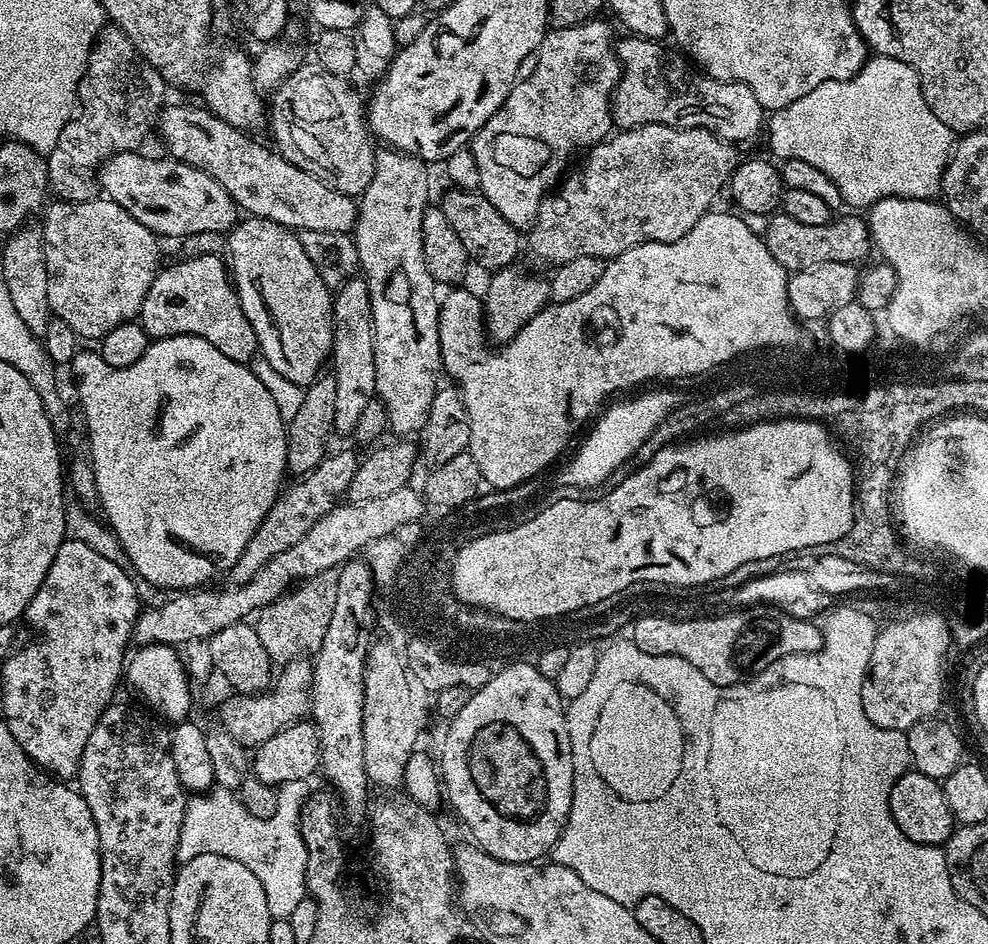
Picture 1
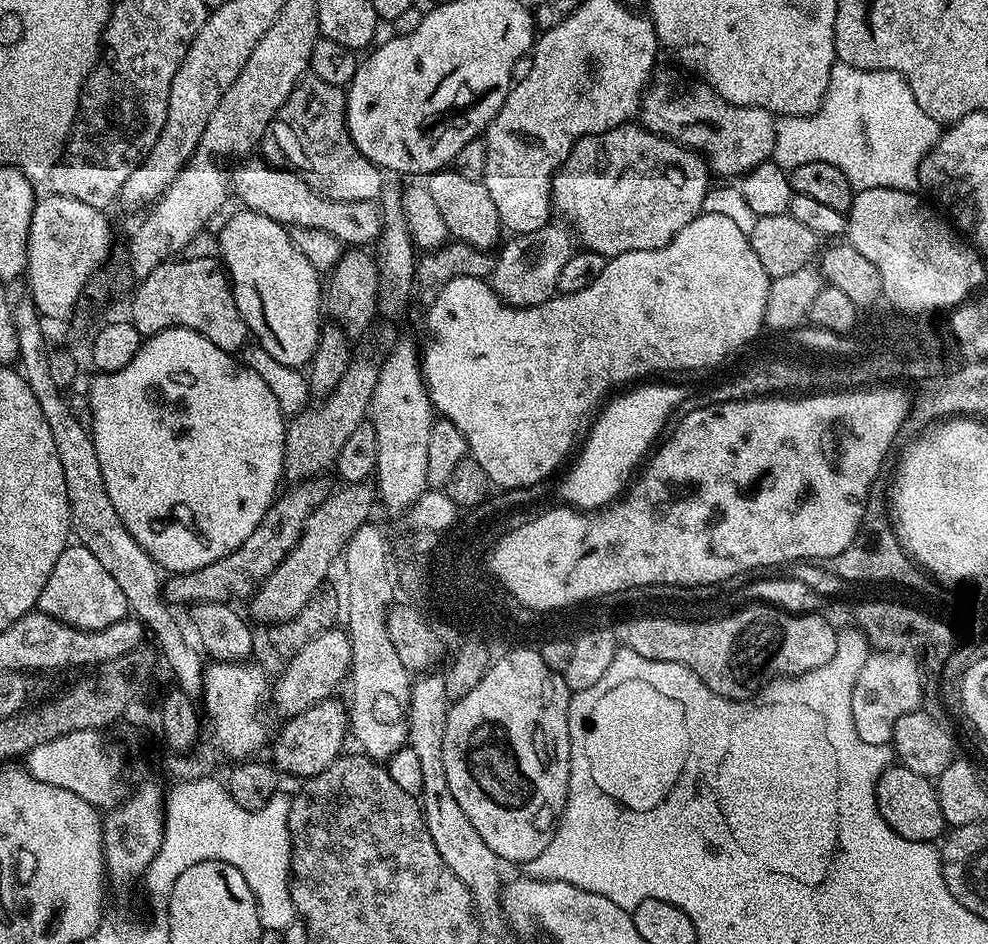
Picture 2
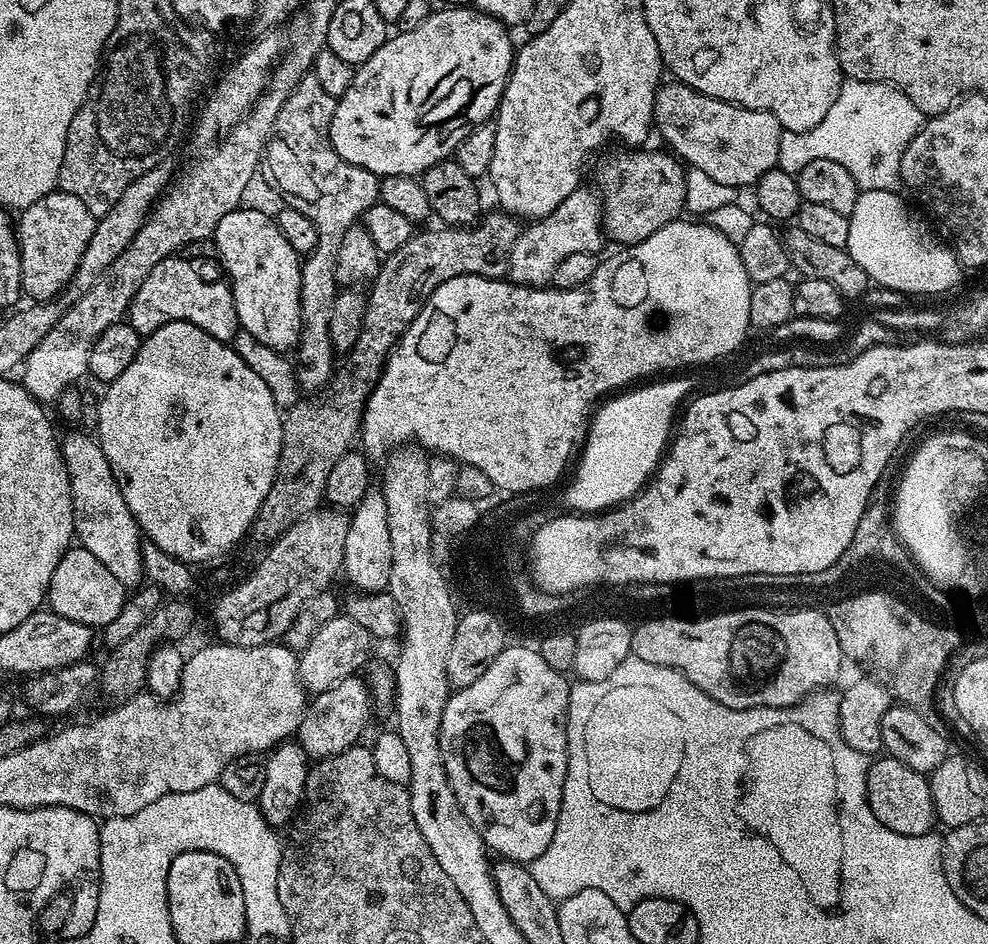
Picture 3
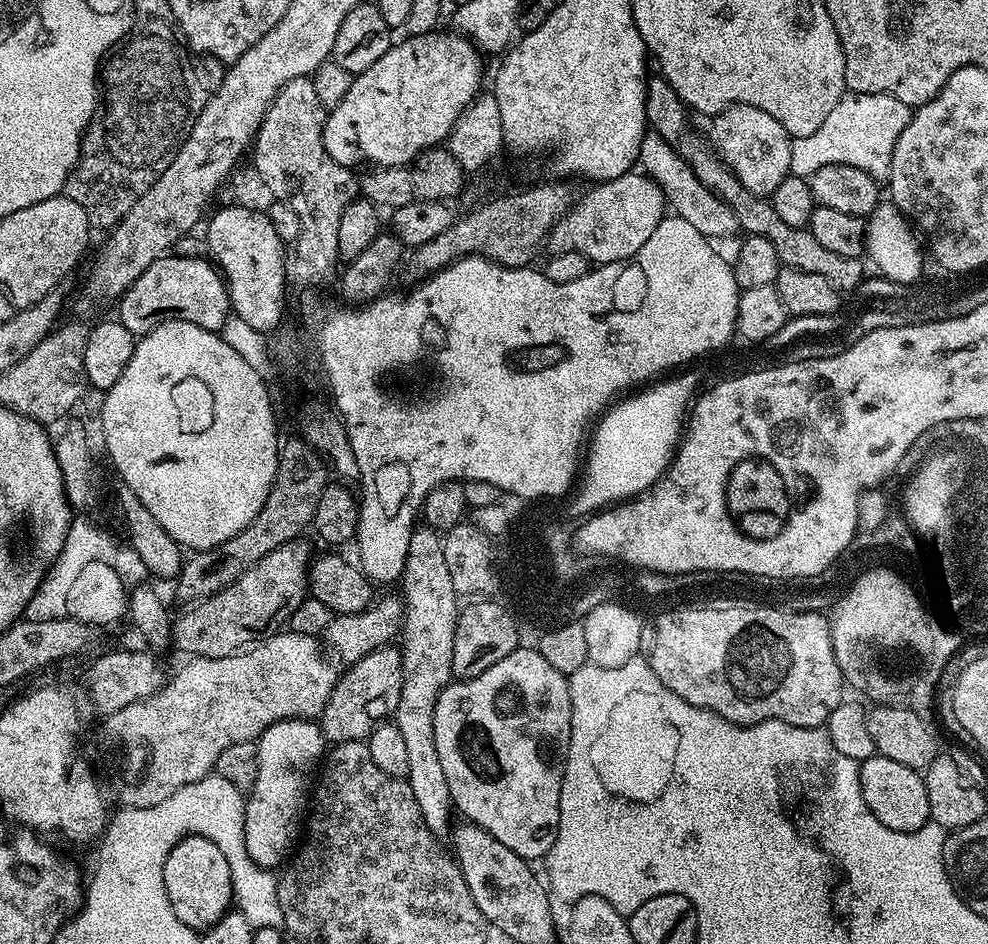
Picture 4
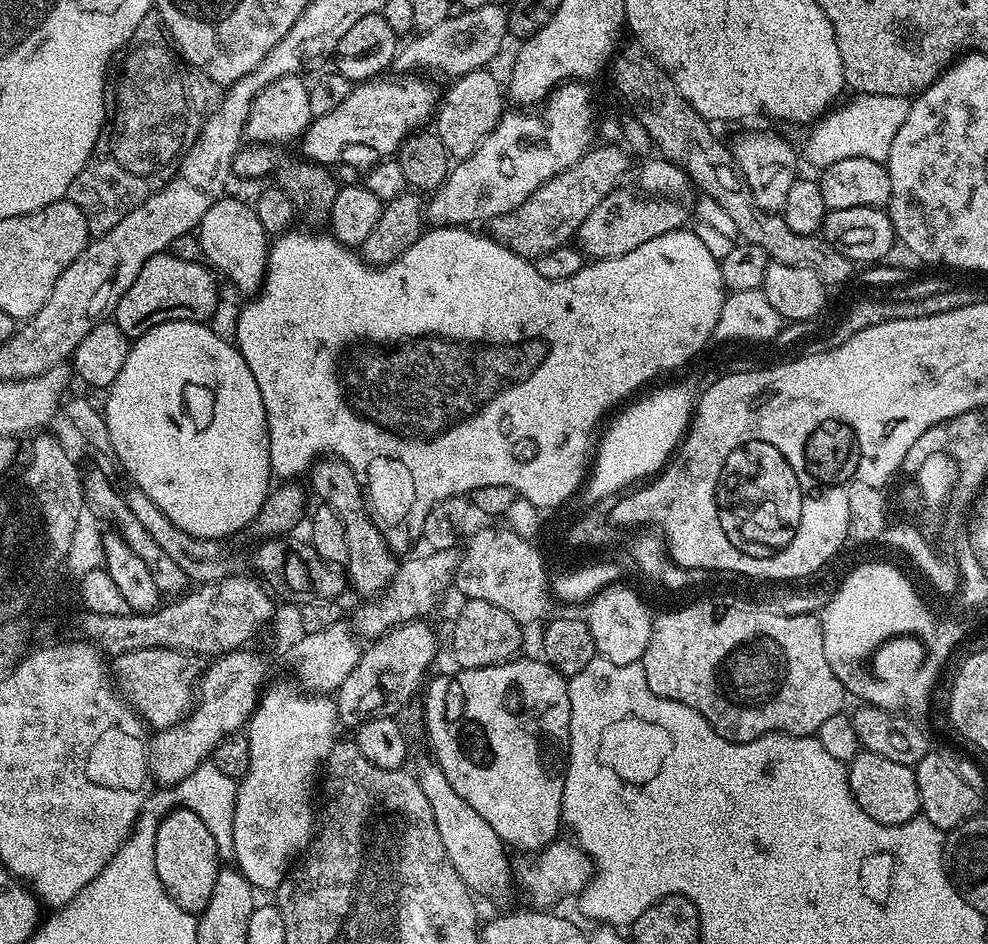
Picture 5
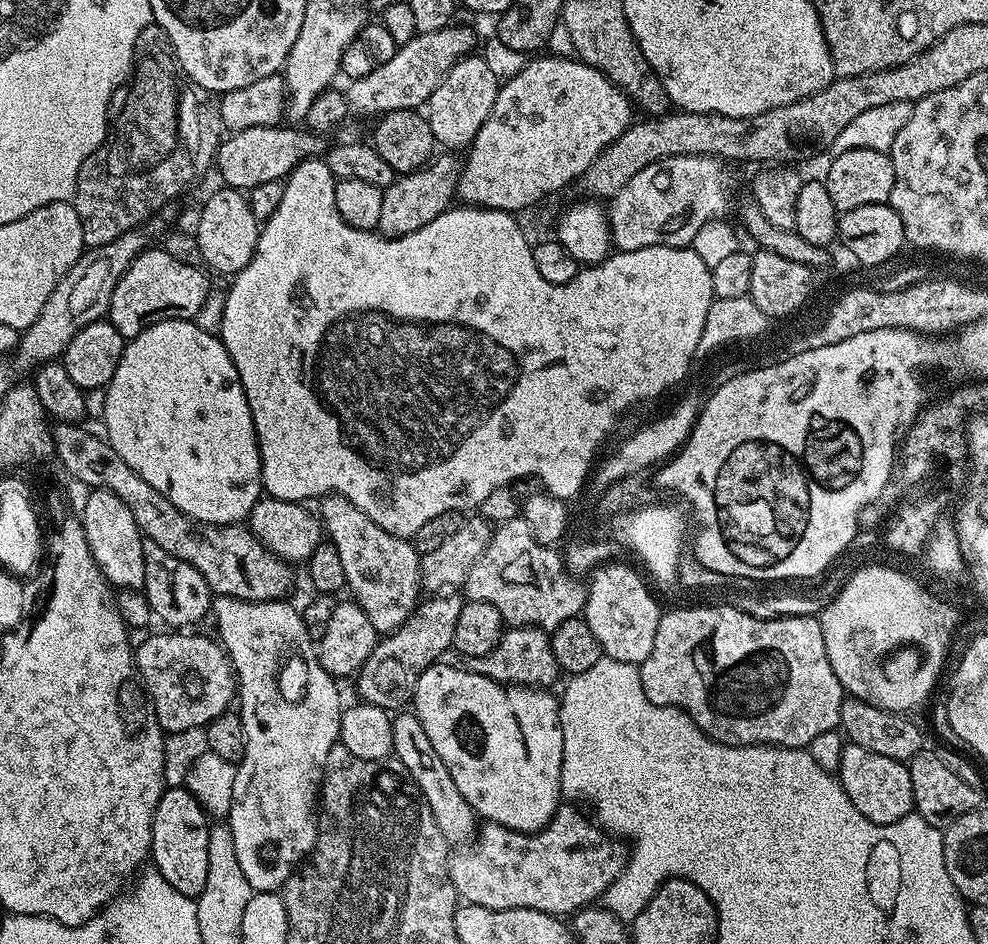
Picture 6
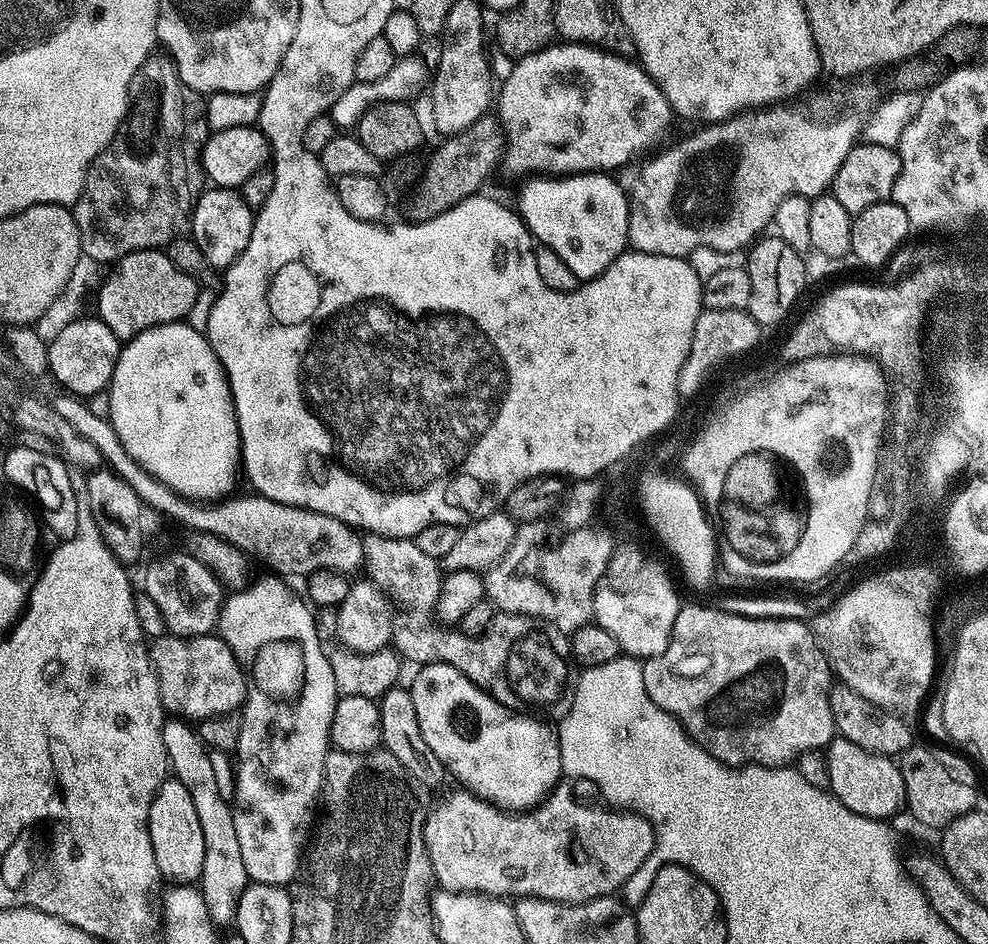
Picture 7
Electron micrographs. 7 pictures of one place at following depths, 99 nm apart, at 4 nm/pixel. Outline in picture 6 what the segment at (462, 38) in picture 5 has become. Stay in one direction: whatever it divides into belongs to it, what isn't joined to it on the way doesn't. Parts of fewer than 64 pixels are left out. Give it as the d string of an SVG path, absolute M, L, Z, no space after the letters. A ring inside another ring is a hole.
M449 26L437 32L419 33L410 42L399 45L394 58L390 58L390 62L385 62L380 69L373 70L371 74L366 74L366 78L358 78L351 81L346 88L349 109L353 113L361 112L364 116L376 118L386 112L406 110L407 108L416 110L421 106L427 105L430 94L434 94L434 90L442 82L442 78L446 78L448 71L464 56L469 55L475 49L472 48L476 44L475 34L468 28L456 27Z

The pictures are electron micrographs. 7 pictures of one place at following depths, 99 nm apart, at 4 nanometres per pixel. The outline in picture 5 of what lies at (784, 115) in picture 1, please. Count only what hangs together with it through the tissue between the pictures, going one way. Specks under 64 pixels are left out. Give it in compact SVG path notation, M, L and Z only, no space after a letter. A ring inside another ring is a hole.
M856 94L851 98L853 100L849 104L841 103L811 129L813 132L804 144L804 152L802 148L802 156L803 159L805 156L816 170L822 170L834 162L842 162L842 158L874 158L881 162L887 161L890 142L894 142L898 126L902 126L902 122L906 122L906 114L910 114L910 100L906 96Z

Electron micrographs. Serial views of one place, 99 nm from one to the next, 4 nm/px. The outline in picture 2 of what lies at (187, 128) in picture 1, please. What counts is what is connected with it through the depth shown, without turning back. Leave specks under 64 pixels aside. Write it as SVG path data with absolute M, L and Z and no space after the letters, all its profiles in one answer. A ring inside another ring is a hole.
M252 159L237 163L240 165L230 172L231 191L235 199L237 196L244 203L241 205L247 211L266 214L266 218L274 218L274 222L285 226L297 224L310 226L310 230L326 230L345 246L364 248L379 241L384 229L384 210L379 199L362 202L333 200L331 196L313 187L299 171L287 167L271 168L260 160Z

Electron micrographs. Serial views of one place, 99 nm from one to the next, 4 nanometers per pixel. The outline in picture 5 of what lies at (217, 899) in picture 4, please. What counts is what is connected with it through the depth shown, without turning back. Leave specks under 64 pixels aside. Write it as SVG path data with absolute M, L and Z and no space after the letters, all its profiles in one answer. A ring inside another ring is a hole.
M174 808L161 820L154 842L154 862L166 894L174 898L182 910L199 914L206 902L210 902L210 894L214 894L214 878L218 878L222 867L219 850L208 824L188 808Z

